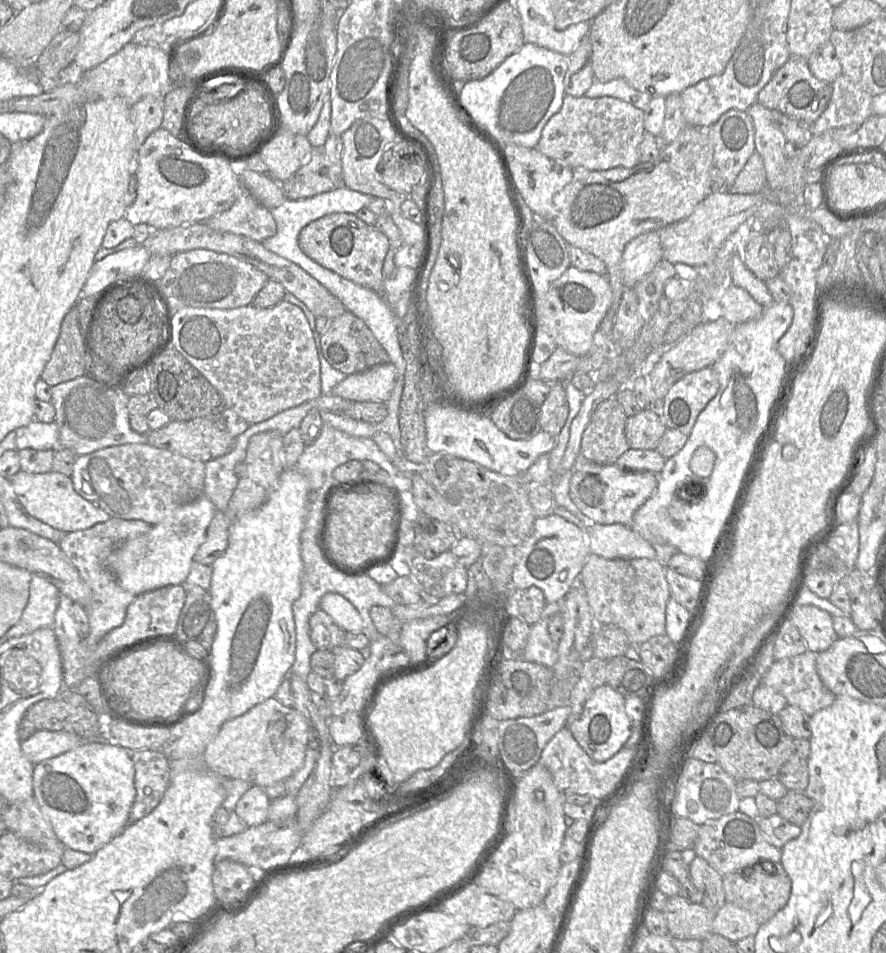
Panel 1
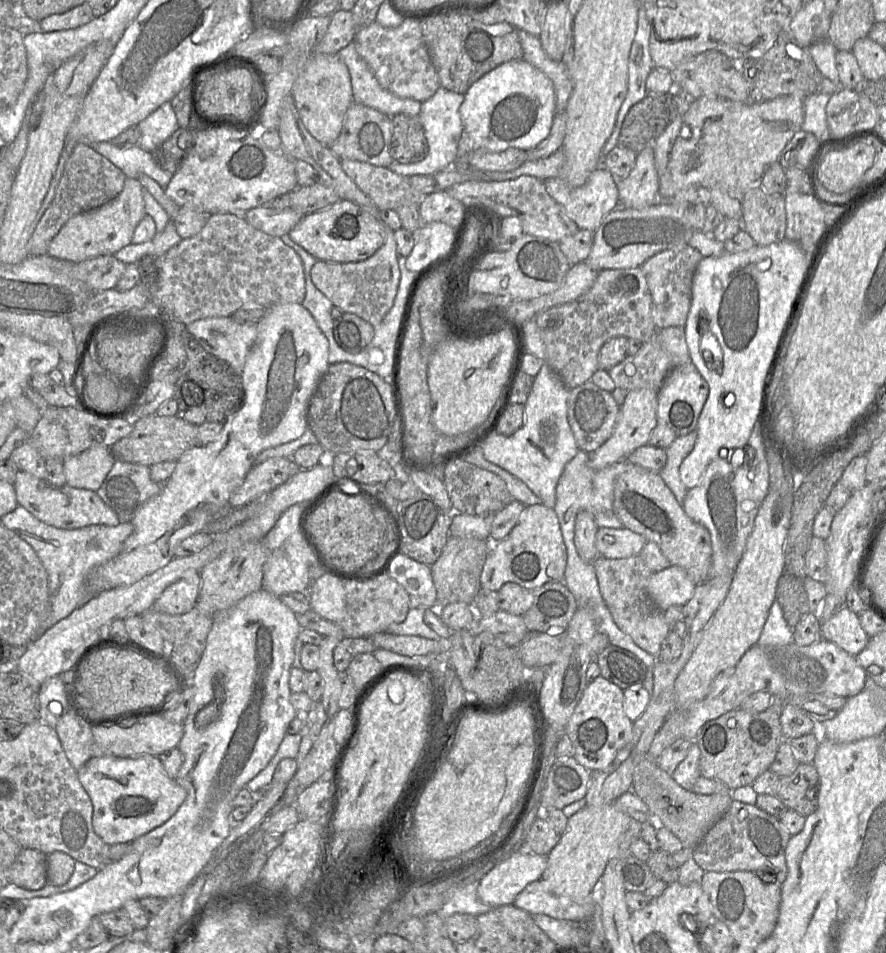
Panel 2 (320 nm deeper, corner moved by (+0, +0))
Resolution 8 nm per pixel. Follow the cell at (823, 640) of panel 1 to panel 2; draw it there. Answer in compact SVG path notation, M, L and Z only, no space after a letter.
M846 606L821 625L821 638L852 656L857 656L870 639L861 627L858 615Z

